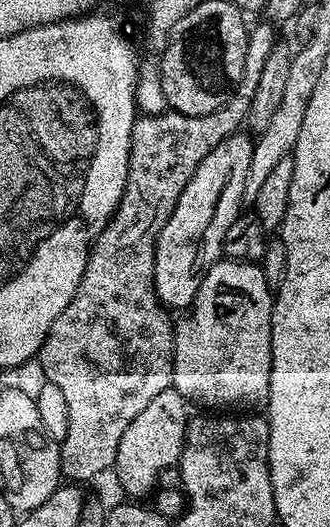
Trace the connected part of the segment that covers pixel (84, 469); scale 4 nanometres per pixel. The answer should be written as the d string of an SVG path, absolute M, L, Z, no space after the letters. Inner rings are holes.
M269 21L261 22L256 24L255 27L253 24L249 28L246 36L244 73L240 77L238 84L235 85L233 93L228 97L228 101L224 105L220 105L220 109L216 109L207 115L181 115L178 111L167 109L162 115L139 114L135 118L134 128L130 134L128 181L126 182L126 188L122 194L120 205L114 211L114 215L108 221L108 225L98 235L97 239L94 240L90 249L90 256L86 262L86 268L84 269L84 277L80 281L80 285L76 289L72 301L68 301L68 309L64 309L64 313L60 313L60 317L56 317L56 321L52 321L52 329L48 329L48 337L44 337L42 348L38 350L36 356L44 369L44 377L47 383L59 387L68 404L68 437L64 437L60 441L62 474L67 480L82 481L78 479L94 479L97 475L104 474L105 471L109 472L116 461L116 449L120 445L120 437L124 437L124 429L128 429L128 425L132 425L132 421L136 421L136 417L140 417L140 413L144 413L144 408L158 394L171 390L174 381L174 328L176 323L173 318L170 320L171 312L162 306L161 301L158 300L154 292L154 246L160 237L160 229L164 229L168 217L172 217L172 209L176 209L176 201L180 201L180 193L184 193L184 189L188 185L192 173L196 173L196 165L200 165L200 161L204 161L204 157L208 157L208 153L212 149L216 149L216 145L220 145L220 141L224 141L228 136L235 134L246 122L248 105L252 105L252 96L256 94L256 84L260 81L260 73L264 69L264 61L272 53L276 42L276 36L274 36L274 31L276 31L275 24Z

